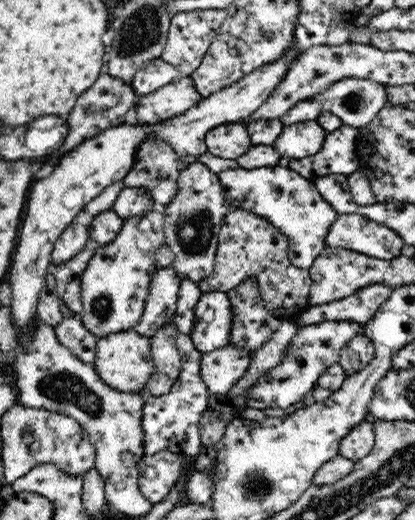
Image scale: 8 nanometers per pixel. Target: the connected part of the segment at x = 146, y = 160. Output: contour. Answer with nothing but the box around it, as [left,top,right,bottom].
[123,137,186,214]

